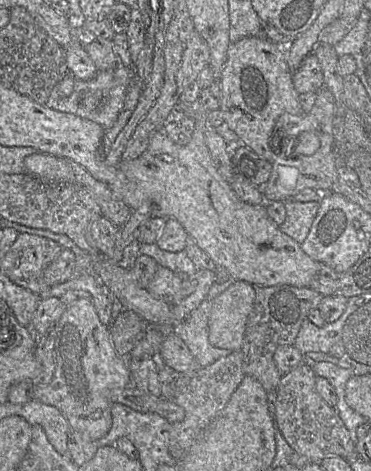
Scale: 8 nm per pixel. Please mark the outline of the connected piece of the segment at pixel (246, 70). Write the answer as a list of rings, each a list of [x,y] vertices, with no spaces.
[[[255,36],[242,38],[230,44],[220,73],[219,109],[224,122],[237,134],[241,144],[271,163],[275,159],[273,127],[277,119],[284,113],[304,113],[299,103],[299,93],[293,85],[293,72],[287,63],[287,46]]]

